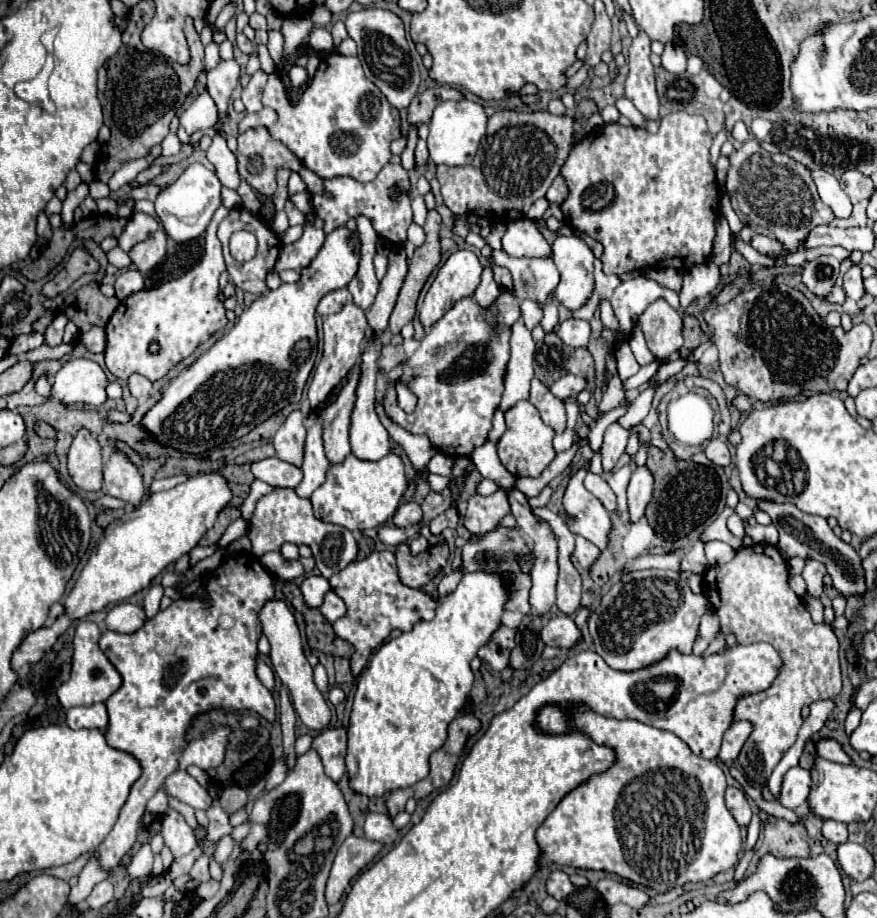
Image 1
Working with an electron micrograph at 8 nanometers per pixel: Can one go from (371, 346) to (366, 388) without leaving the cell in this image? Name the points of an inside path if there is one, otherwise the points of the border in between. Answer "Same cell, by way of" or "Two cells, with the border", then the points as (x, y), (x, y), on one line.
Same cell, by way of (369, 367)

